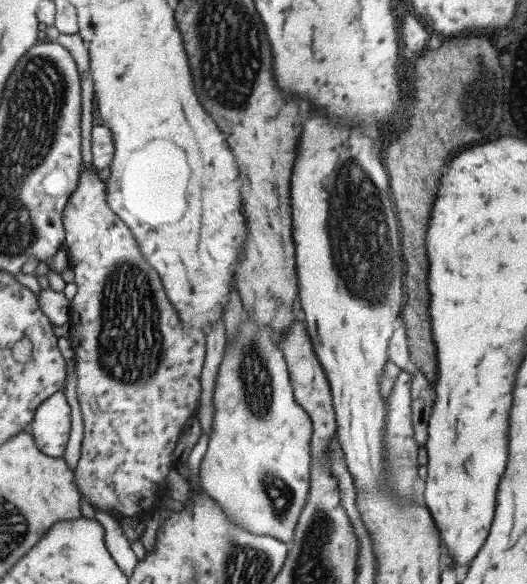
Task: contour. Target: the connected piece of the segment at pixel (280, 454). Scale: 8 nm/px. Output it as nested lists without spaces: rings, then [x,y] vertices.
[[[242,309],[240,331],[230,346],[224,348],[212,403],[214,418],[208,434],[208,448],[198,467],[198,482],[202,490],[216,500],[220,510],[238,528],[254,536],[270,536],[289,543],[306,502],[310,486],[311,420],[295,401],[284,355],[274,342],[269,327],[256,327]]]

